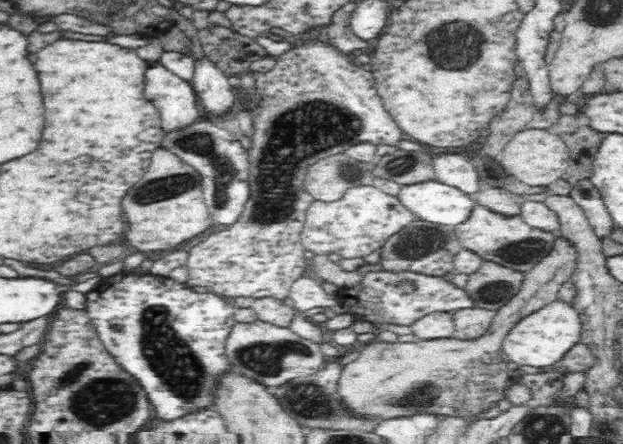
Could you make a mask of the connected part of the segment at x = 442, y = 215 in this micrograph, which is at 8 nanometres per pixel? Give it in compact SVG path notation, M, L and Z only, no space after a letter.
M436 180L402 186L398 200L418 219L449 227L464 224L477 205L470 194Z

